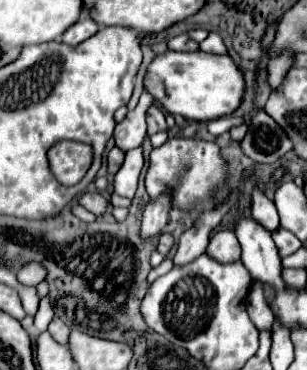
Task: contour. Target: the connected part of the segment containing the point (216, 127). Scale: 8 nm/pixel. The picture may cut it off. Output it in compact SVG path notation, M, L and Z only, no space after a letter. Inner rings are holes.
M224 116L218 119L211 120L207 124L209 133L213 135L220 135L229 131L232 127L238 126L244 123L242 117Z

